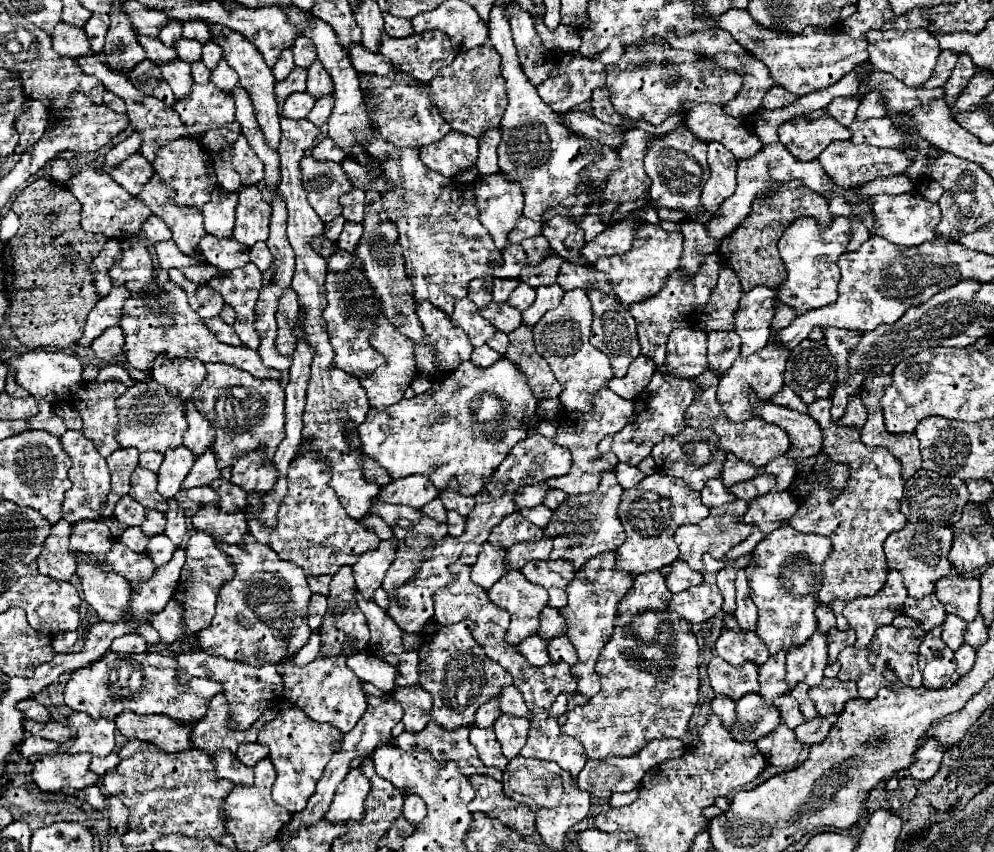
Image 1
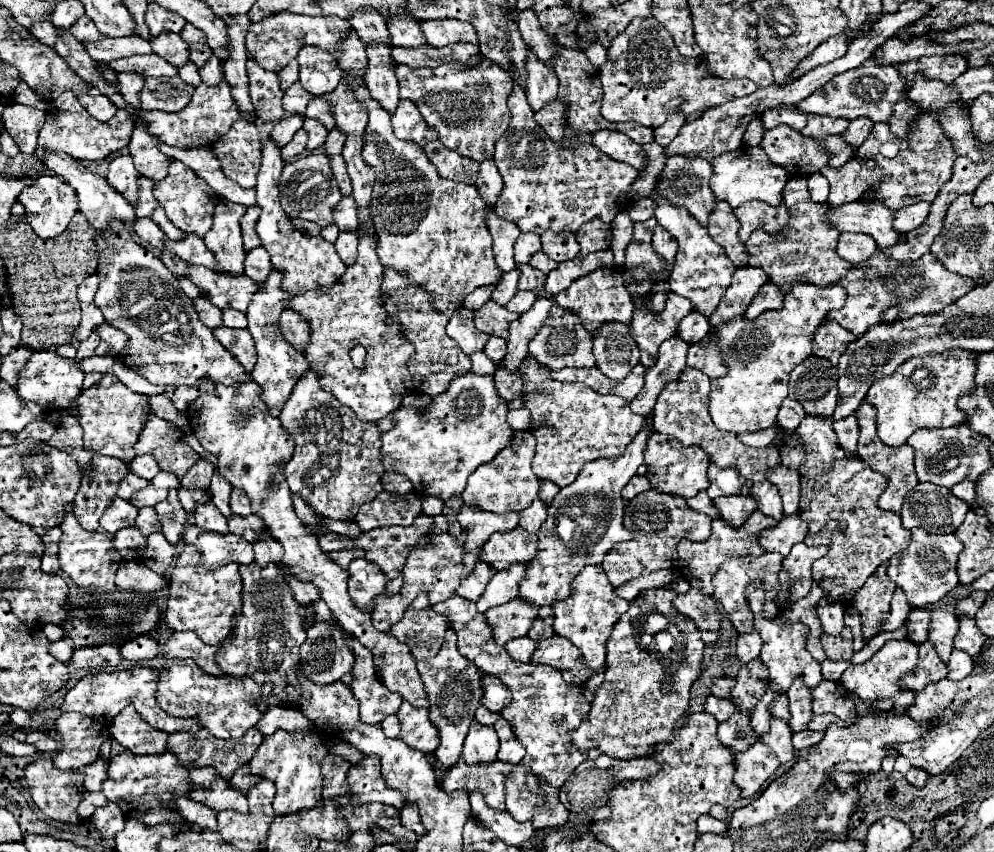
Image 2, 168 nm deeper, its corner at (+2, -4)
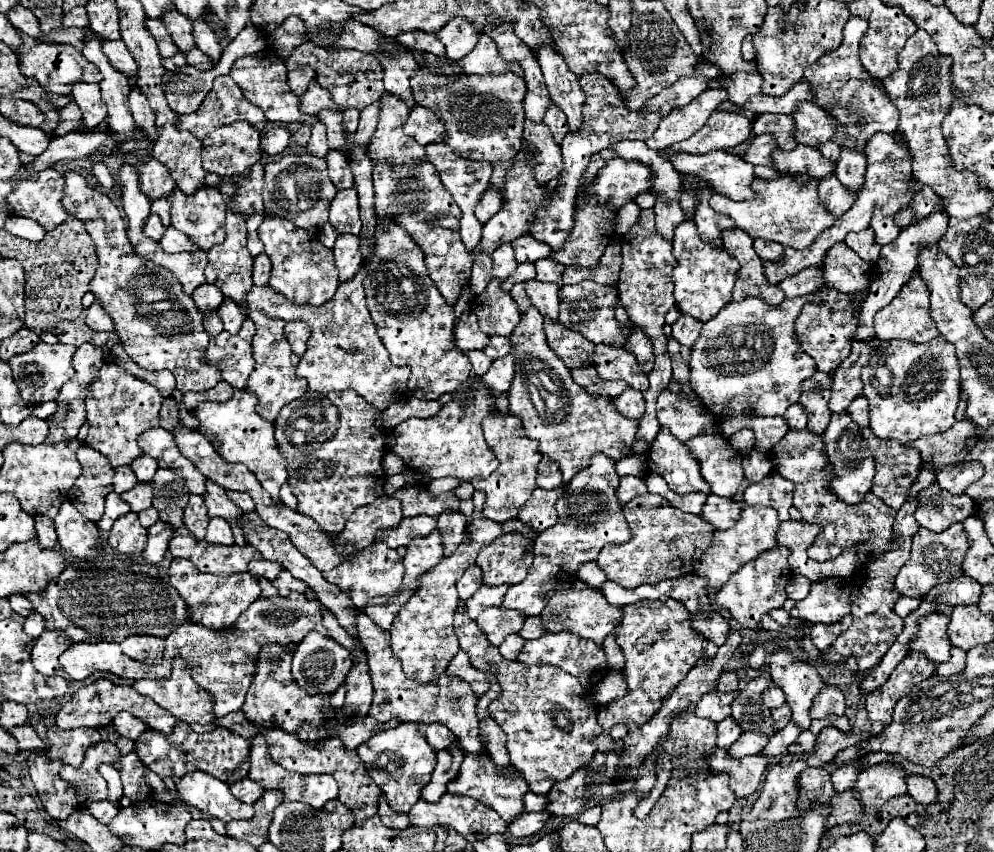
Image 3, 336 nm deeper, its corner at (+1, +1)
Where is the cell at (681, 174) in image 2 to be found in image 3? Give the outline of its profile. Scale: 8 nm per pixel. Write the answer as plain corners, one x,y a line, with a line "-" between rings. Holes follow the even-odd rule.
703,190
703,198
701,198
701,204
695,214
695,224
699,230
699,238
703,242
711,242
715,248
719,248
719,246
723,246
723,232
735,230
737,226
729,216
717,214
715,210
709,208
711,196
713,196
711,190

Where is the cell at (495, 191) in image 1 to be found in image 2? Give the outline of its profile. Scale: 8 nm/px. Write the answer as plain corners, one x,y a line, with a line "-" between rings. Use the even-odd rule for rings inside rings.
486,205
484,221
486,221
486,225
488,225
490,233
492,233
492,239
494,239
494,247
492,249
494,249
496,265
502,271
512,271
516,267
512,245
516,243
516,239
520,235
520,229
516,227
516,223
510,223
510,221
498,217
492,205

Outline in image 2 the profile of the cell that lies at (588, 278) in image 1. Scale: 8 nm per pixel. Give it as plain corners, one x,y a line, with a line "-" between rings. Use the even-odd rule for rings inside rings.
600,267
592,273
588,273
586,277
580,277
574,281
576,283
572,283
572,287
568,287
566,291
560,291
554,297
554,301
556,301
556,305
560,305
564,309
576,311
576,315
582,319
584,327
590,333
594,333
600,327
600,323
606,323
606,321
622,321
626,325
630,323
632,313
634,313
634,303
632,303
632,297
628,295
628,291
624,287
624,279
622,279
620,271

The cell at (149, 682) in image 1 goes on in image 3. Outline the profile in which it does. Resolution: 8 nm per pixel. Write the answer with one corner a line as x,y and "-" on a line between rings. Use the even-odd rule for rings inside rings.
97,680
97,682
91,684
91,686
83,686
83,688
81,688
75,696
71,696
71,700
59,710
55,724
57,724
61,730
73,730
73,728
81,728
81,726
100,729
108,726
111,722
109,718
113,720
113,718
117,716
117,712
131,712
133,716
137,716
139,720
143,720
151,730
157,730
157,732
163,732
163,734
171,734
173,728
175,728
175,724
177,724
177,720
175,720
167,710
161,710
161,706
157,706
151,698
145,698
145,696
137,694
137,692
133,690
133,686
129,686
129,684
127,684
127,686
115,686
115,684
109,682
109,680

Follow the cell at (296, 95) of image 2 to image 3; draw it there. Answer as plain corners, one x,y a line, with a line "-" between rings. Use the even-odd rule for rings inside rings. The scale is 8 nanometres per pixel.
313,82
313,86
309,86
305,96
301,96
301,110
305,110
305,114
317,114
321,110
341,112
341,108
333,102
331,94
325,88
321,88
317,82

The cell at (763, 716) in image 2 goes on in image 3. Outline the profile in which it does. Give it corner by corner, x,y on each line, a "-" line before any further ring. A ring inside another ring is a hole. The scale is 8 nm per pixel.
741,734
733,742
733,746
727,750
727,756
729,758
745,758
745,756
759,754
767,742
769,742
769,738
761,738
761,734

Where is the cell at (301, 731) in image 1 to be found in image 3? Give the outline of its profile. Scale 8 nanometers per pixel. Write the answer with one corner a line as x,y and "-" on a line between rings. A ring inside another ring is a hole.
255,736
253,738
253,748
251,748
251,770
249,770
249,778
257,784
261,784
265,790
281,790
285,796
285,802
305,802
311,804
313,808
323,808
329,800
337,798
337,782
333,776
325,776
325,774
299,774
281,768
279,764
273,762
269,758
269,748
265,746
265,740

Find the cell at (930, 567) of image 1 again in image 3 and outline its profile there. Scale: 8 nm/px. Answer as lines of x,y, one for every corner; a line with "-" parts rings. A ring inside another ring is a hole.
955,522
949,530
935,534
927,528
919,528
919,532
913,536
913,548
909,562
901,568
901,574
895,578
895,588
903,596
923,596
933,586
941,582
951,582
953,578
959,578
963,574
961,562
969,550
967,532
963,528
963,522

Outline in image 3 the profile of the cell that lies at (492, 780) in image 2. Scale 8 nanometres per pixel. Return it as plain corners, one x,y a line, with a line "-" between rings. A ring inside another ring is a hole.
465,754
465,760
461,764
461,772
453,782
449,782
447,790
451,794
475,798
477,802
493,808
507,824
511,824
513,820
517,820
519,816
525,814
523,796
529,792
529,786
521,778
521,772
513,770
513,766
510,767
510,777
506,777
493,762
489,762
487,754

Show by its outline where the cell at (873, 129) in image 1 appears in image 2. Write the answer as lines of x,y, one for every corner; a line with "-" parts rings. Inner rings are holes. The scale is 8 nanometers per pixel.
832,135
832,137
824,139
824,147
828,147
828,153
830,153
830,161
828,161
830,167
844,165
856,153
856,147
846,143
842,135

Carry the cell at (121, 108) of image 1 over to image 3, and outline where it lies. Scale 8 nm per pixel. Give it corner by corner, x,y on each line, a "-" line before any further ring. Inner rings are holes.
77,84
71,90
71,98
81,108
83,122
89,130
99,126
107,118
107,106
101,100
99,84

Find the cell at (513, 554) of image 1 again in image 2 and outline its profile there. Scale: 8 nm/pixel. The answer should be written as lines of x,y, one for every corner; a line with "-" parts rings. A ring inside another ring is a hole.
512,563
508,569
498,571
498,573
492,577
492,581
488,583
488,587
484,589
480,601
476,603
478,609
480,609
482,613
486,613
490,607
508,603
510,599
518,597
520,581
524,579
526,569
528,569
528,563

